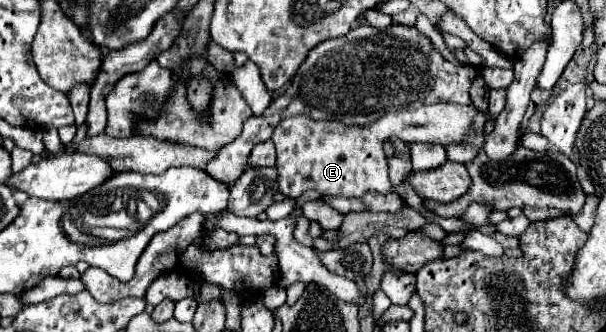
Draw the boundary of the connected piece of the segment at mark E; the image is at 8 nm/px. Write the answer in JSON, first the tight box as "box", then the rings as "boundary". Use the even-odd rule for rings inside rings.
{"box":[271,104,487,198],"boundary":[[[435,104],[421,106],[413,112],[401,114],[385,114],[377,122],[369,126],[347,126],[339,120],[311,120],[309,116],[289,116],[275,126],[271,136],[277,148],[277,174],[279,174],[279,192],[285,198],[299,198],[309,190],[317,190],[321,196],[343,196],[343,198],[359,198],[367,190],[375,190],[387,194],[391,190],[389,182],[387,158],[384,155],[383,143],[389,138],[411,138],[411,142],[437,142],[443,146],[451,144],[469,144],[483,130],[487,122],[487,114],[477,110],[475,106],[461,104]]]}

